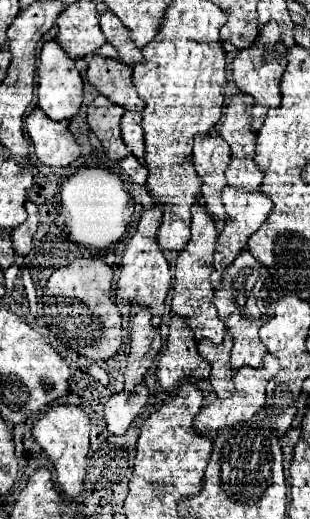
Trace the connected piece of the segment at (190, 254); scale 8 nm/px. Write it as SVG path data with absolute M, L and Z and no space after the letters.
M198 203L192 205L192 237L186 245L186 249L178 255L176 269L174 269L174 287L172 287L172 309L186 319L186 325L192 329L194 337L200 341L208 337L214 343L222 341L222 335L226 331L226 325L218 319L216 307L212 303L212 283L210 283L210 273L212 273L212 255L216 247L216 237L218 229L214 225L214 219L206 213L206 209Z

